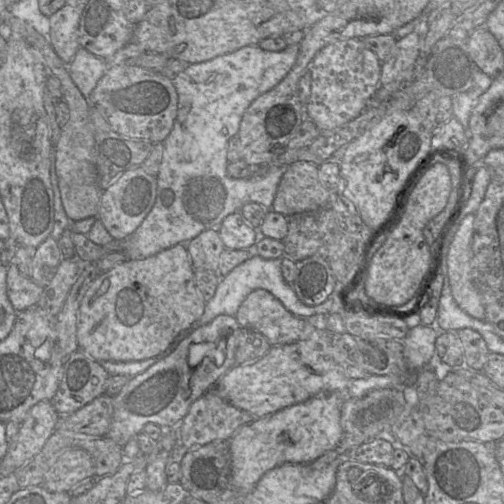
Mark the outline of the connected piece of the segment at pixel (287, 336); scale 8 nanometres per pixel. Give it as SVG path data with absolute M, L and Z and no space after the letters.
M256 289L240 305L236 320L241 327L254 329L263 334L272 346L291 344L305 340L318 330L326 330L327 315L295 316L269 291Z

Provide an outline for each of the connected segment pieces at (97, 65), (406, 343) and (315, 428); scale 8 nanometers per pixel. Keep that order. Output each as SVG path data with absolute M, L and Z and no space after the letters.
M80 47L74 59L69 63L68 71L77 88L88 99L108 67L105 59L99 58Z
M423 324L409 330L402 343L404 358L410 371L419 371L434 359L437 337L438 333L434 329Z
M339 392L318 394L240 426L228 441L234 486L246 496L269 470L286 463L310 464L335 450L344 433L340 423L344 399Z

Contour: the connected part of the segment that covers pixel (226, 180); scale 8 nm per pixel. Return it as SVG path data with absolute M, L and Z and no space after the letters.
M258 45L242 47L234 52L211 60L190 64L173 80L178 94L177 117L164 143L162 163L157 175L156 201L140 226L122 241L122 251L127 259L144 259L176 244L187 244L208 229L218 229L223 219L250 202L271 209L279 183L289 165L269 169L265 174L235 179L227 174L228 142L236 136L242 116L250 104L260 95L274 88L294 66L299 45L288 45L282 51L267 51Z

